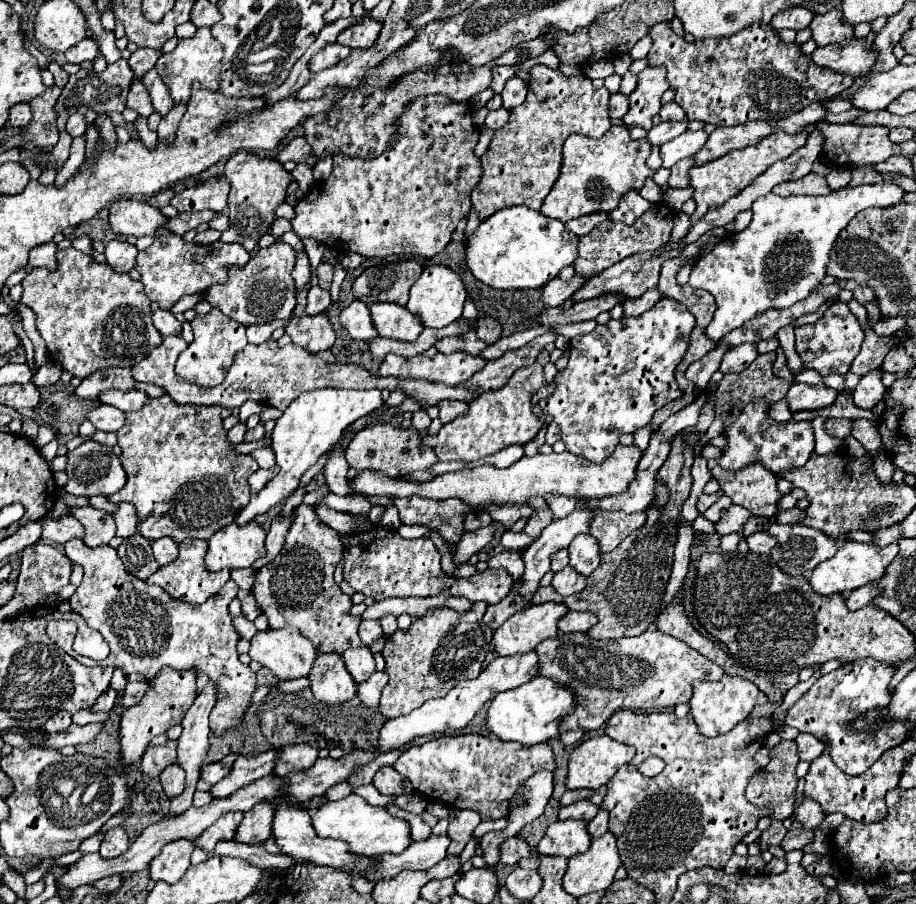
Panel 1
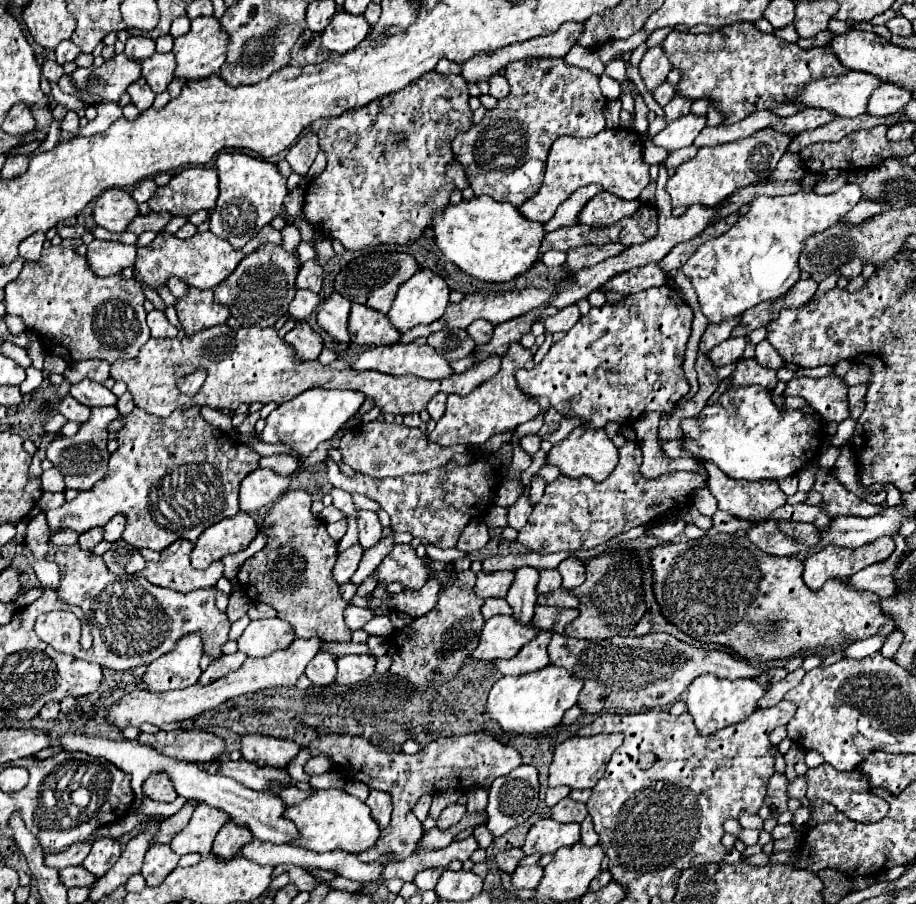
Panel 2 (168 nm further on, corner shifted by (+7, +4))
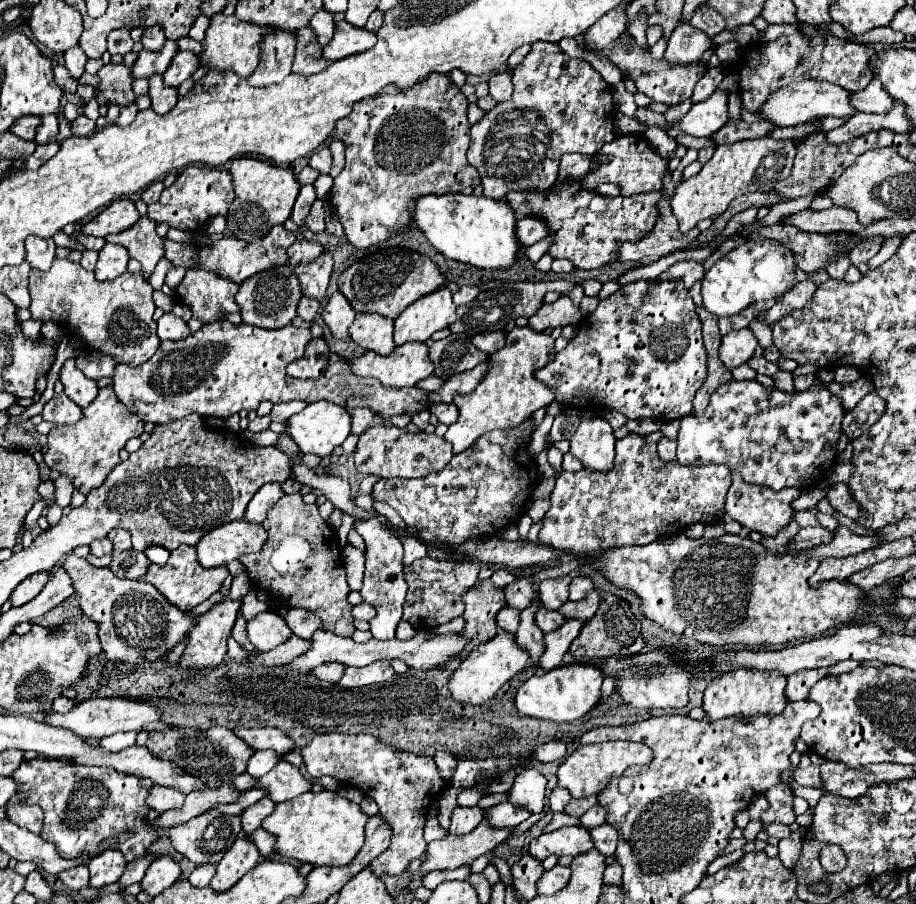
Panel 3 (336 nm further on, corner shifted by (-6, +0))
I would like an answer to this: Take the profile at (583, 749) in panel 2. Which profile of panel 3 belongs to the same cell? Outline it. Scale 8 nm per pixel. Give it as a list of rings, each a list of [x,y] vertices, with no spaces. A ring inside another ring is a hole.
[[[637,742],[585,744],[585,746],[579,746],[571,756],[563,760],[563,764],[557,770],[557,780],[559,780],[559,786],[567,788],[573,798],[585,798],[591,794],[599,794],[605,788],[605,784],[611,778],[621,776],[625,768],[633,764],[649,764],[651,760],[653,760],[651,748],[645,744],[637,744]]]

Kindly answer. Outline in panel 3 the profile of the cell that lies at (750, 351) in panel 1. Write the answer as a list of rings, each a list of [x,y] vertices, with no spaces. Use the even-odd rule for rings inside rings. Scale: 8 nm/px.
[[[749,328],[733,330],[723,336],[719,346],[719,358],[731,370],[745,364],[753,356],[755,348],[757,348],[757,338]]]

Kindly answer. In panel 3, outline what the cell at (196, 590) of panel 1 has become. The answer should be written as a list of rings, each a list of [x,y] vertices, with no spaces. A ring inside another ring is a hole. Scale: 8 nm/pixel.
[[[181,546],[181,548],[177,548],[177,550],[171,552],[167,564],[163,564],[163,566],[149,564],[147,574],[141,576],[141,580],[153,584],[165,596],[165,600],[169,600],[169,604],[173,604],[177,608],[183,608],[183,610],[191,610],[197,604],[205,602],[211,594],[215,594],[221,588],[221,584],[227,578],[227,574],[229,572],[227,572],[225,566],[221,566],[221,568],[209,568],[209,570],[201,568],[201,564],[197,564],[197,552],[195,552],[195,548],[193,546]]]

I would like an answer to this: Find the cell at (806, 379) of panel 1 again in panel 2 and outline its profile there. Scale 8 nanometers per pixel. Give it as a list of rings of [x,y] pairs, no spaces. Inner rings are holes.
[[[762,340],[760,344],[756,344],[756,360],[760,366],[770,368],[774,372],[784,368],[784,360],[780,360],[780,354],[768,344],[768,340]]]

